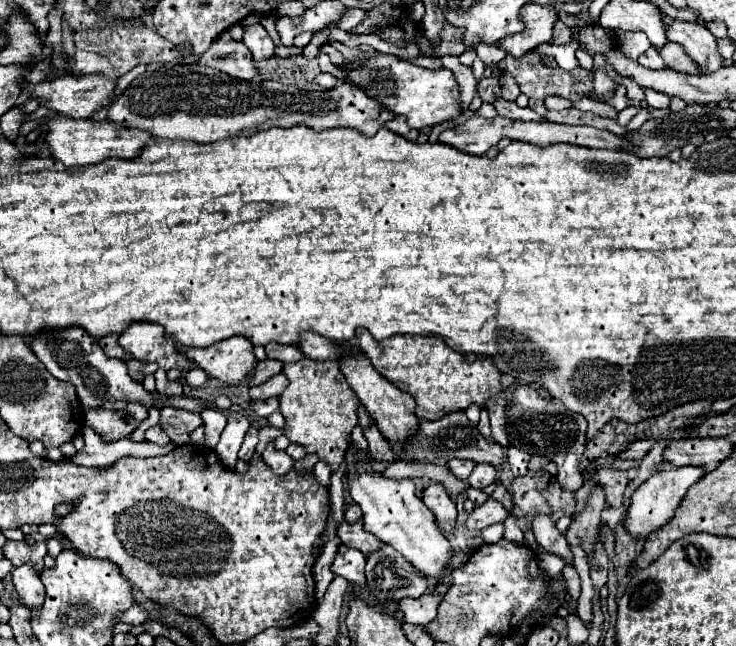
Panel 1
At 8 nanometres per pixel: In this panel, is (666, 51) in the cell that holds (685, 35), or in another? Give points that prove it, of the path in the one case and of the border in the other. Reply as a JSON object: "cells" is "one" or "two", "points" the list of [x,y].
{"cells":"two","points":[[669,40],[679,43],[683,47],[686,55],[696,64],[698,68],[697,74]]}

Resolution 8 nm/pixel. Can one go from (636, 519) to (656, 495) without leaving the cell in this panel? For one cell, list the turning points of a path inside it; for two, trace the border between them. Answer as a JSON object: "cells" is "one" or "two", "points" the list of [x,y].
{"cells":"one","points":[[643,506]]}

